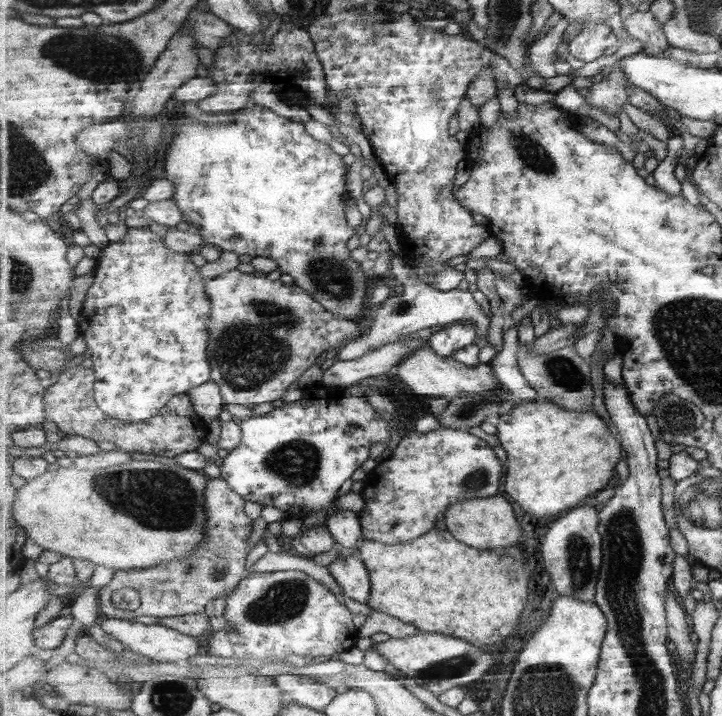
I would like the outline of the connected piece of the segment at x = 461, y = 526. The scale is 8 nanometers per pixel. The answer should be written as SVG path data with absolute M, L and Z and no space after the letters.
M501 495L480 499L465 499L452 504L445 512L442 527L449 528L453 536L461 542L481 548L481 550L501 550L501 548L515 547L523 538L523 526L513 512L513 504Z

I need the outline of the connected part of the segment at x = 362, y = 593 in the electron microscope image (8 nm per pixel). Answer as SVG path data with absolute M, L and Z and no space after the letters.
M351 555L348 557L337 557L328 565L331 574L342 586L343 594L354 601L367 604L372 598L372 582L368 565L364 560Z

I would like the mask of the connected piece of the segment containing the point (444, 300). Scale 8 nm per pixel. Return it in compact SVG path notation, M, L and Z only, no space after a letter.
M391 254L391 271L395 277L403 283L402 294L398 297L390 295L377 310L377 316L371 322L371 326L365 334L359 336L357 340L351 341L341 349L338 349L333 354L336 355L339 361L350 361L361 358L365 353L371 351L371 348L379 348L381 346L397 341L411 332L423 330L423 328L433 328L433 326L450 325L459 320L474 321L477 326L477 335L483 334L490 330L491 318L483 314L481 304L473 298L473 294L466 290L455 289L449 292L437 290L431 284L423 282L417 276L417 270L412 268L403 257L397 254Z

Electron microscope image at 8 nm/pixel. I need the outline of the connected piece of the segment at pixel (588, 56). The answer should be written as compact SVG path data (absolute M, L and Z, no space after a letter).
M603 23L584 28L579 35L571 38L568 49L569 54L579 61L595 62L605 54L607 48L619 45L619 38L613 34L613 28Z

